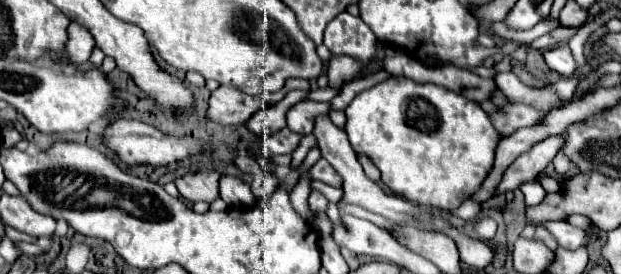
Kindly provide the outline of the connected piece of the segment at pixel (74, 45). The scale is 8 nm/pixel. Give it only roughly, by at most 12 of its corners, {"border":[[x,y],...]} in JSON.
{"border":[[71,23],[67,51],[75,65],[87,63],[95,39],[81,23]]}

